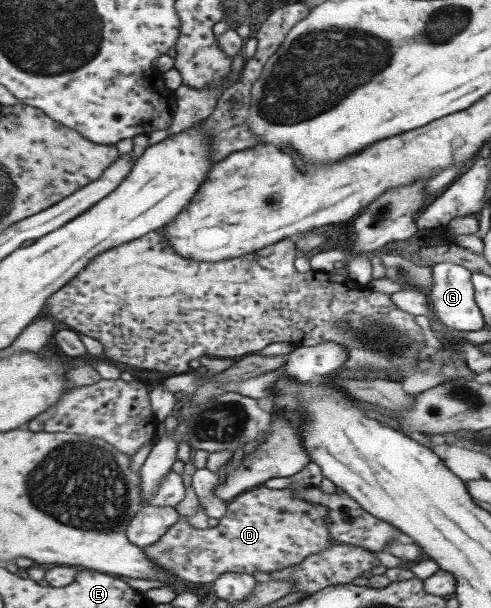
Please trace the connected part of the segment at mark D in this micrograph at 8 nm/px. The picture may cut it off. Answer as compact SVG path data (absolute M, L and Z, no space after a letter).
M259 485L227 502L226 512L218 519L216 526L208 529L192 529L188 519L180 516L179 521L157 543L144 547L144 552L156 565L191 583L209 583L215 581L222 573L252 575L260 571L269 574L289 565L297 565L308 555L319 553L334 543L324 522L326 515L325 506L313 505L299 497L293 497L291 490L287 488L269 489Z

